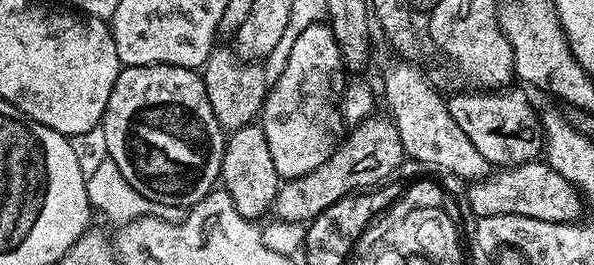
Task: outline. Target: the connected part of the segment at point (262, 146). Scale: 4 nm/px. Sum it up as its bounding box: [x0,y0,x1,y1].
[220,122,280,222]

